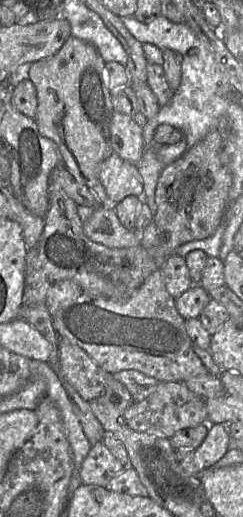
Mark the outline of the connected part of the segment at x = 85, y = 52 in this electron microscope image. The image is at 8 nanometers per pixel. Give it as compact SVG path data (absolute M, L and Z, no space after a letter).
M70 36L54 56L31 63L24 73L37 92L34 120L39 132L56 144L63 165L90 188L101 206L112 206L99 177L101 164L114 152L111 122L115 110L105 63L92 44Z

